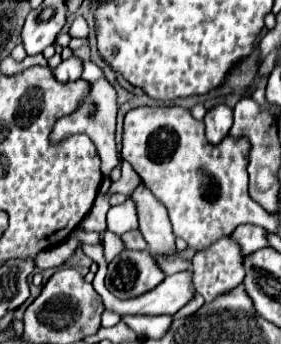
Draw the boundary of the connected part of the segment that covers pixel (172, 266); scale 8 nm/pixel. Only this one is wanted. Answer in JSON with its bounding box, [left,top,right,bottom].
[153,252,191,276]

